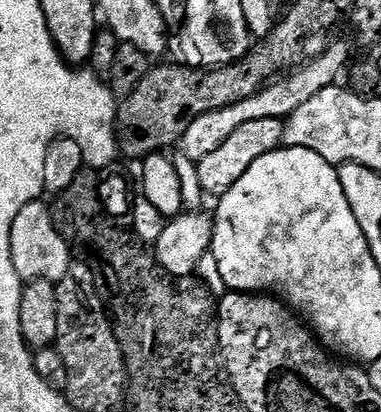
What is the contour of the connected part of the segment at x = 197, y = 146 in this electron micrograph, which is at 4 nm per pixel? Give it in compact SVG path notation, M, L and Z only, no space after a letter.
M332 40L327 50L316 61L309 61L298 69L280 76L257 95L249 99L241 99L241 103L236 105L209 111L209 115L201 115L201 119L193 119L193 123L189 123L189 131L185 131L181 142L182 153L189 155L191 161L198 163L201 159L205 159L205 155L217 151L217 147L221 147L221 143L225 143L225 139L229 139L229 135L237 131L237 127L242 127L245 123L253 123L257 119L286 119L293 111L297 111L297 107L301 107L301 103L313 99L317 91L325 91L325 87L336 84L340 80L339 72L343 68L344 70L348 68L347 60L351 57L350 47L339 40Z

